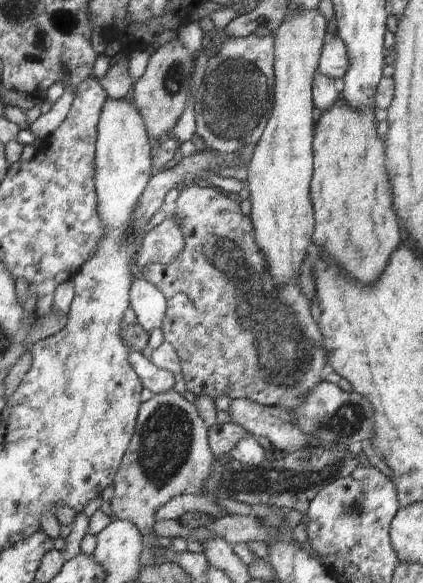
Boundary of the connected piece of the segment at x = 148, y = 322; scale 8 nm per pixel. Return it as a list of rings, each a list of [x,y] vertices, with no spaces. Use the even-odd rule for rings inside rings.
[[[134,279],[130,285],[130,308],[137,315],[137,323],[149,334],[158,332],[166,318],[167,300],[153,284]]]

